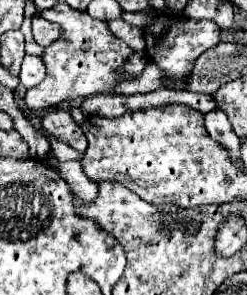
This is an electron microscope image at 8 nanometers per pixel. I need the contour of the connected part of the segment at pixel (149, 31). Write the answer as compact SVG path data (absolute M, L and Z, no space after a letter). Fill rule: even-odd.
M178 17L176 23L152 23L144 27L144 37L146 37L146 57L160 65L166 77L166 87L184 89L184 77L186 73L190 73L192 61L220 41L220 27L208 19L192 21L186 17Z

